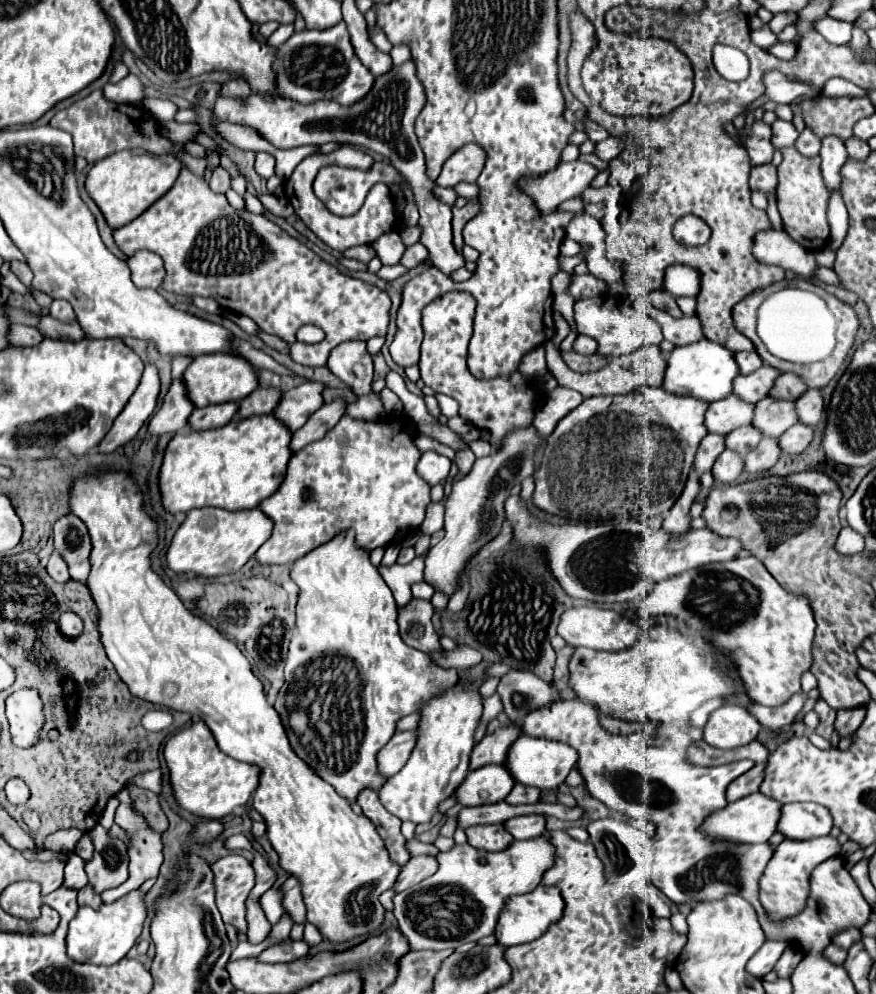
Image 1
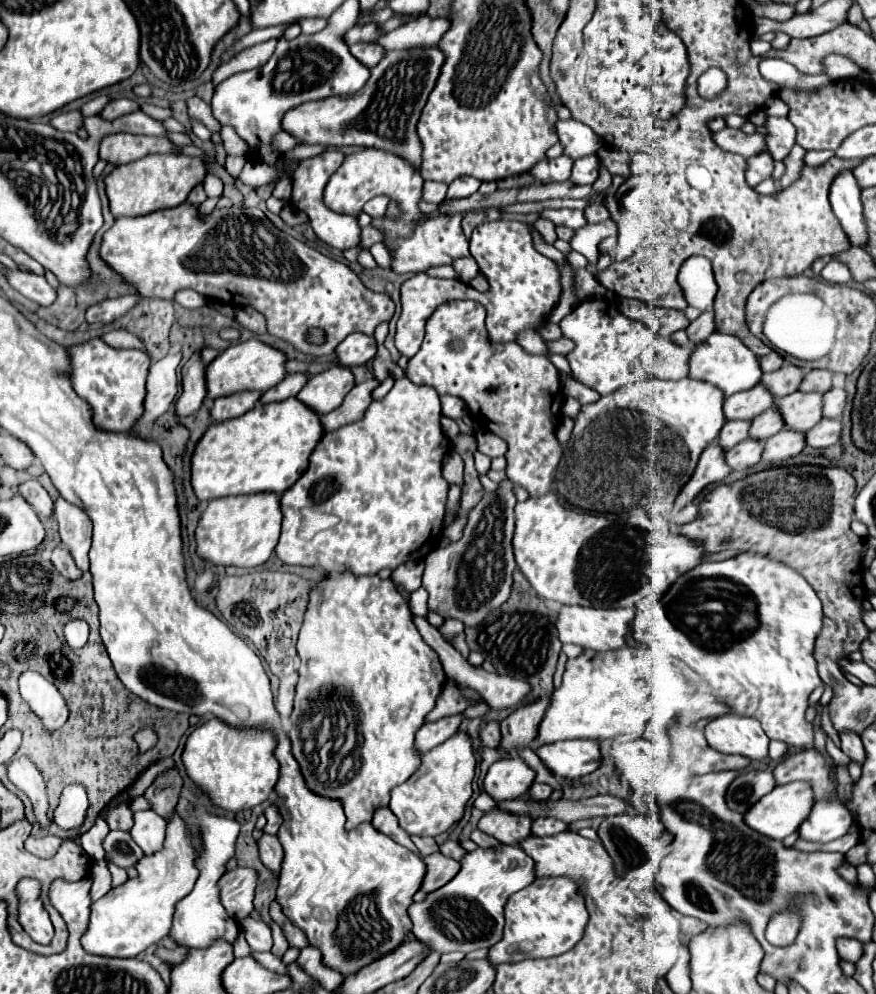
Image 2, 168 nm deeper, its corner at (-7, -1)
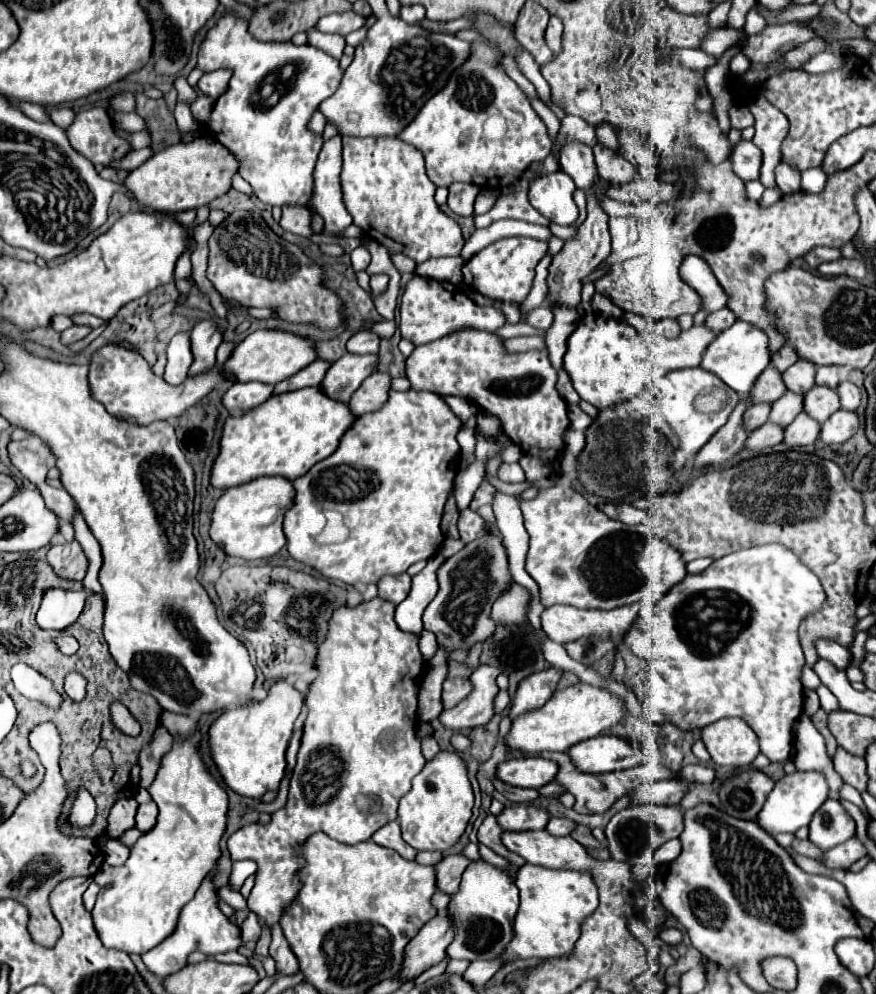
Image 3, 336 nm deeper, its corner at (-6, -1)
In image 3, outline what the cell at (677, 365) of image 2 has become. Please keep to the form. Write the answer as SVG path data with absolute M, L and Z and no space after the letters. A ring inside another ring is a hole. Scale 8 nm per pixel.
M704 325L692 327L688 331L682 331L676 339L664 339L656 337L650 345L652 355L660 367L666 371L686 369L686 367L698 367L704 349L712 343L716 335L710 333Z

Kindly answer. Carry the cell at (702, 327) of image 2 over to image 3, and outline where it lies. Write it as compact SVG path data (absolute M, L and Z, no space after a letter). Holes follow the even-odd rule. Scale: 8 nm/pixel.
M718 309L718 311L714 311L714 313L710 313L708 317L706 317L706 327L710 329L710 331L714 331L714 333L720 333L720 331L724 331L724 329L728 329L732 323L734 323L736 319L734 319L734 313L730 311L730 309Z

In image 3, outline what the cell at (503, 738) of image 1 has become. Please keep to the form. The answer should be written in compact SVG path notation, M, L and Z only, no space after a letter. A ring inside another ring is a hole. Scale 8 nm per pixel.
M554 667L548 671L536 673L534 677L526 677L526 681L522 681L522 685L518 687L518 691L514 695L514 701L512 701L512 707L508 713L510 721L520 717L522 713L540 709L556 691L558 677L560 677L560 671Z

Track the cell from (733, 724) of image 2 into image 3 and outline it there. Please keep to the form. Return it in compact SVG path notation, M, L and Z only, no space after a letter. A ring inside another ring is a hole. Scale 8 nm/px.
M738 717L706 725L702 729L702 741L716 765L746 767L760 753L756 733Z

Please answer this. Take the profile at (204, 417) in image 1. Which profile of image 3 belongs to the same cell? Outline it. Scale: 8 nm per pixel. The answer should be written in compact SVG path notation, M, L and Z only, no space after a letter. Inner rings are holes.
M234 383L222 397L222 405L232 413L236 409L250 411L272 395L272 385L266 383Z

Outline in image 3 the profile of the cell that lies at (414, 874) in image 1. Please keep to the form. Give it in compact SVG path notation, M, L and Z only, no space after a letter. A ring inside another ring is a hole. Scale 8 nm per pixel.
M446 855L446 857L442 857L442 861L438 861L434 865L438 891L448 893L448 895L452 891L458 891L460 877L462 877L468 863L470 863L470 859L466 859L464 855Z

